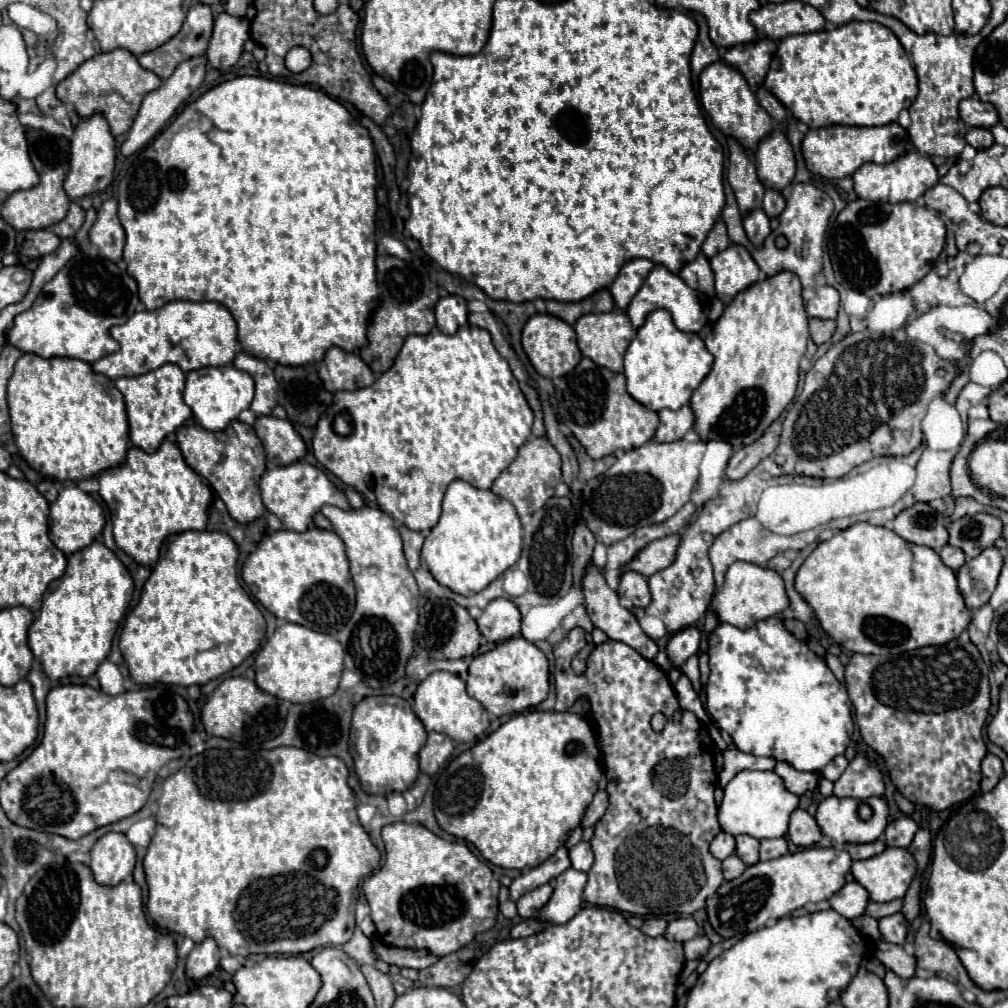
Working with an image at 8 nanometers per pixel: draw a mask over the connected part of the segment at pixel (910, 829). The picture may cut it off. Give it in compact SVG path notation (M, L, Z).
M902 815L900 819L892 821L886 827L884 837L890 847L910 847L916 831L918 831L918 825L908 815Z

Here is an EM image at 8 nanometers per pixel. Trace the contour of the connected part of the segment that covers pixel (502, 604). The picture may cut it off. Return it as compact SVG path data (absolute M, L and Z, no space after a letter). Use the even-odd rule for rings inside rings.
M494 599L476 621L488 643L500 643L520 635L520 611L510 599Z

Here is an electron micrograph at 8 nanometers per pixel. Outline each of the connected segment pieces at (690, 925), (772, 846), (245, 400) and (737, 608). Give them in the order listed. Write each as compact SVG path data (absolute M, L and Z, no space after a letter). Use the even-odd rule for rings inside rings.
M678 917L674 919L668 929L666 929L666 939L668 941L688 941L688 939L694 939L698 935L698 925L692 917Z
M784 837L778 839L762 839L760 841L760 861L770 861L788 853L788 841Z
M222 365L222 367L204 367L198 371L190 371L186 375L184 389L184 403L192 409L196 421L208 429L208 431L222 431L232 423L240 411L248 409L252 403L254 395L254 383L250 375L244 375L244 371L232 367L232 365Z
M736 561L734 565L730 565L722 589L712 597L712 603L710 603L720 623L730 623L740 629L748 629L760 619L774 617L782 613L788 605L790 601L788 601L782 577L774 569L760 567L754 563L744 563L744 561Z

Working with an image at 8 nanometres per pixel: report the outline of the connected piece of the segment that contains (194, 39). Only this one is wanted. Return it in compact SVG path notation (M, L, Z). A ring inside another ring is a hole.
M204 3L192 5L188 9L182 29L162 47L140 55L138 57L140 65L156 73L160 79L168 79L182 61L206 53L208 41L212 37L212 25L214 17L210 7Z

